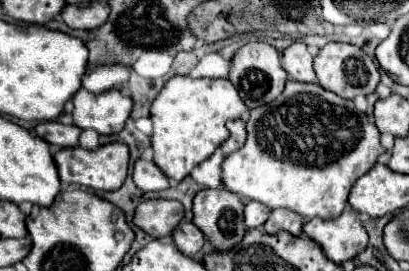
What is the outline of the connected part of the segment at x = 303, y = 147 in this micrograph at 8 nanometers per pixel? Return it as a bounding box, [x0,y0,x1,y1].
[222,80,384,220]

